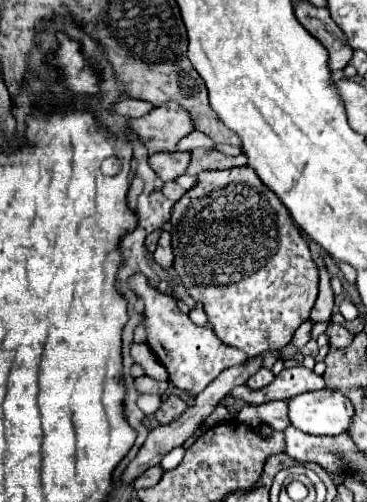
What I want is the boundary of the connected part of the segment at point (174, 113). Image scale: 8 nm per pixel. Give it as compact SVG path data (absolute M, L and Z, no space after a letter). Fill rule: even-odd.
M165 103L139 119L129 119L129 129L137 135L149 153L157 153L175 151L177 141L193 131L193 123L179 105Z

